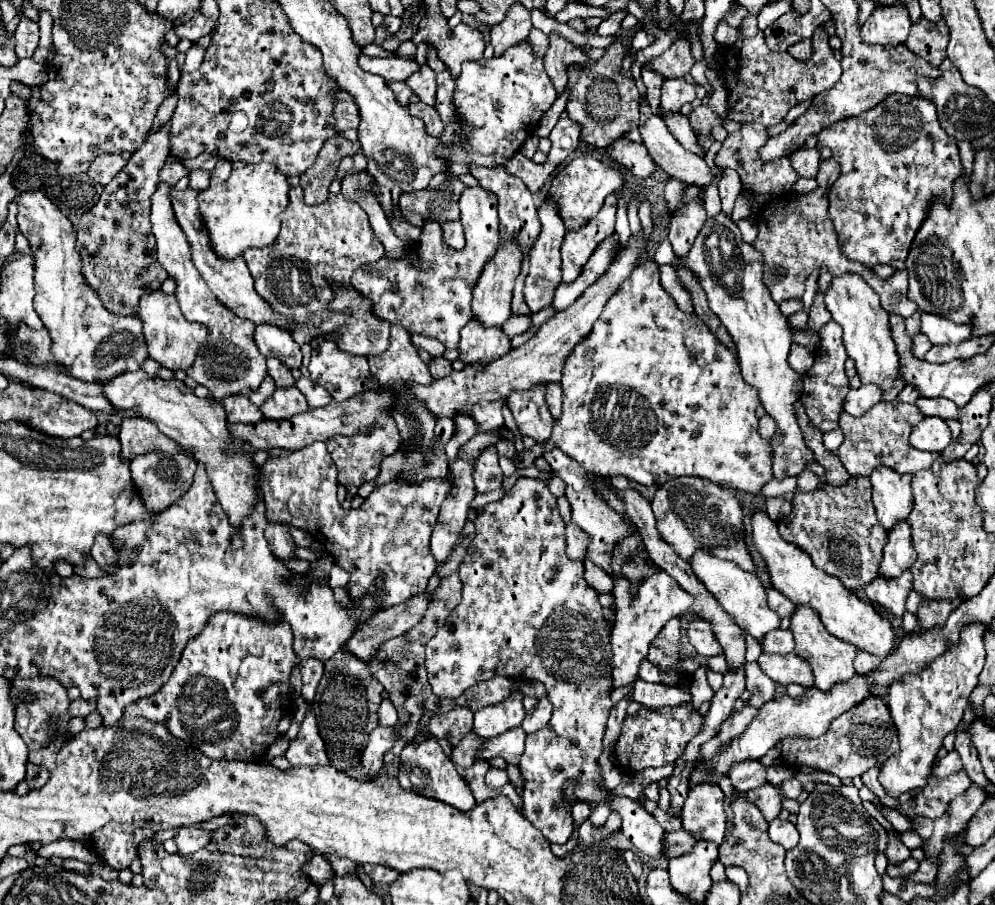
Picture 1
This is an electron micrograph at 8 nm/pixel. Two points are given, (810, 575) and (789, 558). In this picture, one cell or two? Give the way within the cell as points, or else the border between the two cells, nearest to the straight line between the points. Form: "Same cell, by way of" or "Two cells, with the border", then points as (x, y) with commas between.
Same cell, by way of (797, 572)

